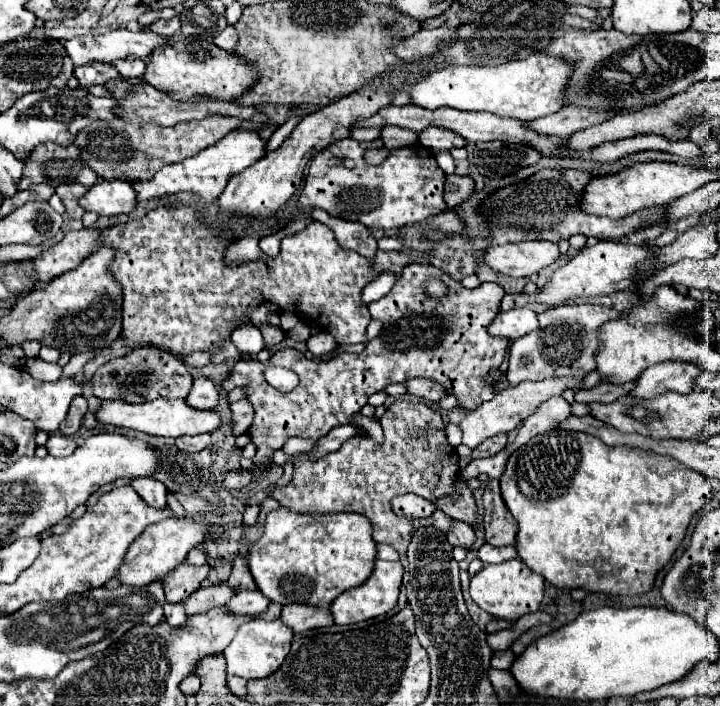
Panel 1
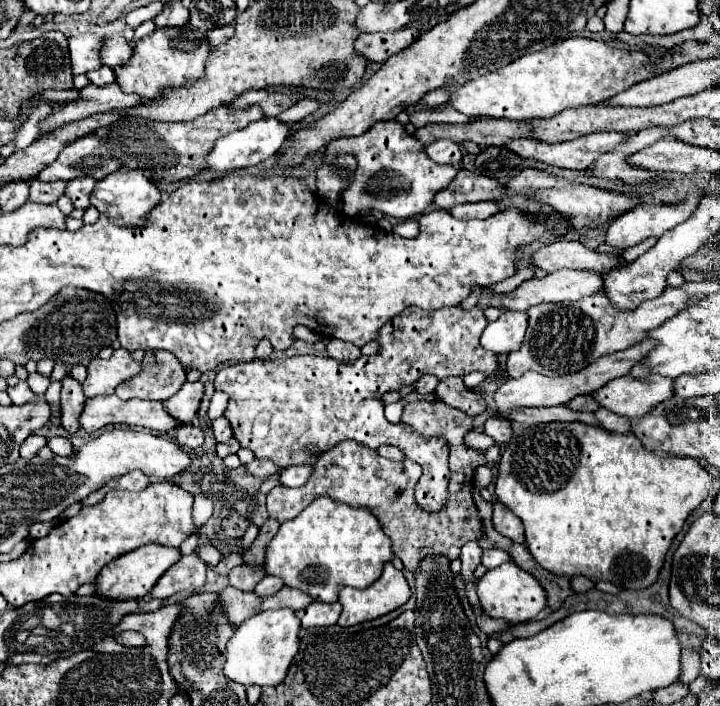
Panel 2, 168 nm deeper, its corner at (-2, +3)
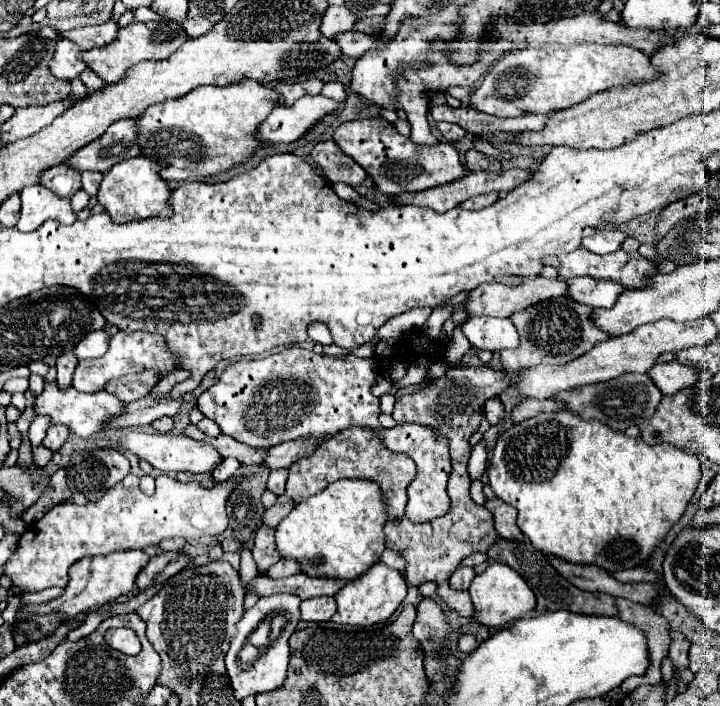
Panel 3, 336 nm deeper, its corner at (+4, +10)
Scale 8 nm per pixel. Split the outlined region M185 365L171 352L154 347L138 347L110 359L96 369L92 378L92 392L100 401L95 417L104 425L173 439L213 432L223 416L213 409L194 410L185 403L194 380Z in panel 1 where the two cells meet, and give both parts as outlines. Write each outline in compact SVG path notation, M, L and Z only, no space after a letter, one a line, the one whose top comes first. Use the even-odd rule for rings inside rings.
M138 347L124 356L110 359L100 365L92 378L92 392L98 401L124 400L127 403L143 403L157 398L185 399L194 377L184 362L166 350L154 347Z
M157 398L143 403L127 403L124 400L102 400L94 411L95 417L104 425L123 427L145 433L147 435L164 436L176 439L189 435L198 436L203 433L211 433L219 427L222 415L213 409L209 411L197 411L190 408L185 399Z

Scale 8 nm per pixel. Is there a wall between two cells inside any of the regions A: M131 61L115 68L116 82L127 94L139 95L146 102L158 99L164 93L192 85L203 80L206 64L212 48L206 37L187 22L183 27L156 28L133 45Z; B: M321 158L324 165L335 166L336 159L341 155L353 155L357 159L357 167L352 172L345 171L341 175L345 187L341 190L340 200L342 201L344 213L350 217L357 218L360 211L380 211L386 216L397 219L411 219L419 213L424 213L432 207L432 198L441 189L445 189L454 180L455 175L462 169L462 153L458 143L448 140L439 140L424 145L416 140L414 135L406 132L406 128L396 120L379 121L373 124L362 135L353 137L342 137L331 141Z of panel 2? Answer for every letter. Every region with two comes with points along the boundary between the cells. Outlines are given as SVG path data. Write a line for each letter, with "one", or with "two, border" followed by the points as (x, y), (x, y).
A: one
B: two, border (424, 145), (426, 153), (436, 162), (443, 164), (456, 164), (460, 162)

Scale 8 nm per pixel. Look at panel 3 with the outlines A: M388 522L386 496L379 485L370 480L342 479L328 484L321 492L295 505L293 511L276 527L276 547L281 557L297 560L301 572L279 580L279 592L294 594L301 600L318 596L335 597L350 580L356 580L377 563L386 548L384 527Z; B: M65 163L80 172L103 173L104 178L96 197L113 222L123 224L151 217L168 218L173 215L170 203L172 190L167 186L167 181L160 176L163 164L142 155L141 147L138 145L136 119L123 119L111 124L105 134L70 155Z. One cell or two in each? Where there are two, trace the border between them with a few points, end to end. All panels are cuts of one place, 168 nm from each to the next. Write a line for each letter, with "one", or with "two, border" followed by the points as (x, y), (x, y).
A: two, border (301, 572), (310, 576), (335, 577), (347, 581)
B: two, border (141, 155), (118, 161), (104, 175)

